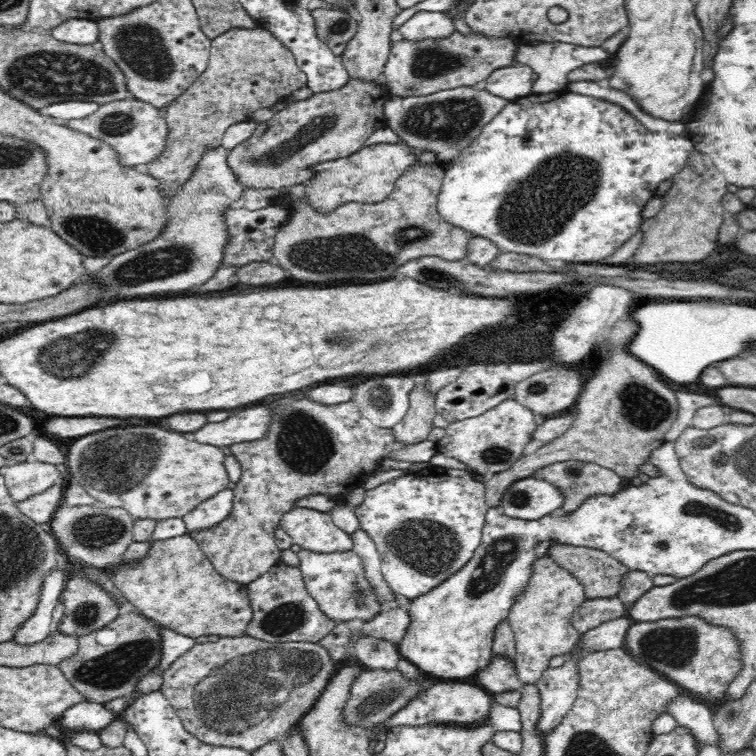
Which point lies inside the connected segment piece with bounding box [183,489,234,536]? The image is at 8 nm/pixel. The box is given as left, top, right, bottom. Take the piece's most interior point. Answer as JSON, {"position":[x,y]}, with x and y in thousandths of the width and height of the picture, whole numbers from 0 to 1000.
{"position":[278,679]}

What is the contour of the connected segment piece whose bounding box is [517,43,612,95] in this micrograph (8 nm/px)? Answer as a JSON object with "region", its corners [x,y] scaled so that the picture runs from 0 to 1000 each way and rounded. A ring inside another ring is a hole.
{"region":[[[750,57],[688,60],[684,69],[685,82],[704,89],[704,94],[712,99],[712,104],[705,108],[700,119],[701,124],[708,126],[747,119],[753,110],[751,98],[755,98],[757,93],[778,85],[792,85],[804,79],[808,73],[810,70],[802,69],[795,61],[779,62]]]}

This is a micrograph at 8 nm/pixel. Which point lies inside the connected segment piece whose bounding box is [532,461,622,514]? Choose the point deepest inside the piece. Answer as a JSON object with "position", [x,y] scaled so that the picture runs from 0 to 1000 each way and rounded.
{"position":[766,635]}

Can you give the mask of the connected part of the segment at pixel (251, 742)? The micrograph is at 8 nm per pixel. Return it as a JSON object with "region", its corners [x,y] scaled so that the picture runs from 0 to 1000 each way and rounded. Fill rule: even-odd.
{"region":[[[331,840],[319,843],[291,843],[287,849],[272,849],[258,852],[250,861],[246,861],[222,881],[217,890],[217,905],[213,910],[214,918],[224,926],[233,944],[239,950],[243,963],[266,979],[280,987],[296,987],[304,989],[319,989],[328,995],[341,992],[356,981],[370,979],[382,966],[394,958],[423,923],[429,911],[434,907],[435,899],[442,892],[442,873],[437,870],[434,861],[419,849],[349,849]]]}

